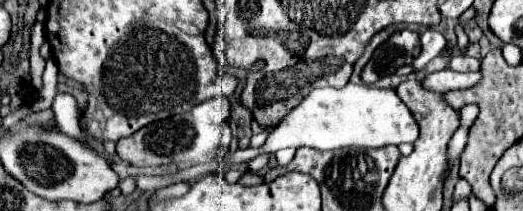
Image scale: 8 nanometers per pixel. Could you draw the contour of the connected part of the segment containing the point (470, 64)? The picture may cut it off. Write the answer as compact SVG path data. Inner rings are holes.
M463 55L463 57L453 57L451 63L449 63L449 67L451 67L453 71L479 71L479 65L481 65L479 59L467 57L467 55Z

